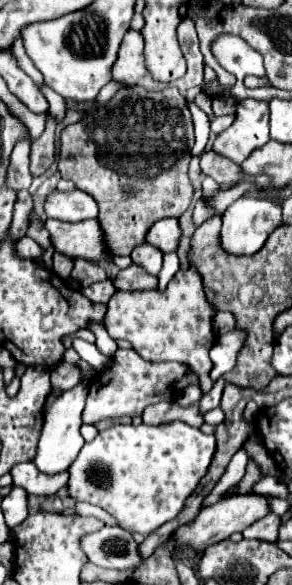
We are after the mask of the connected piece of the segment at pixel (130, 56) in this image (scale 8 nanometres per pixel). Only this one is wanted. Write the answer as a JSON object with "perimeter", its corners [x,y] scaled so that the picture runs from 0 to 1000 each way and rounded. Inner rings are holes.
{"perimeter":[[[442,51],[414,72],[408,99],[387,113],[387,137],[408,137],[435,147],[497,147],[503,154],[558,154],[572,144],[545,144],[503,123],[490,103],[490,62],[476,51]]]}

